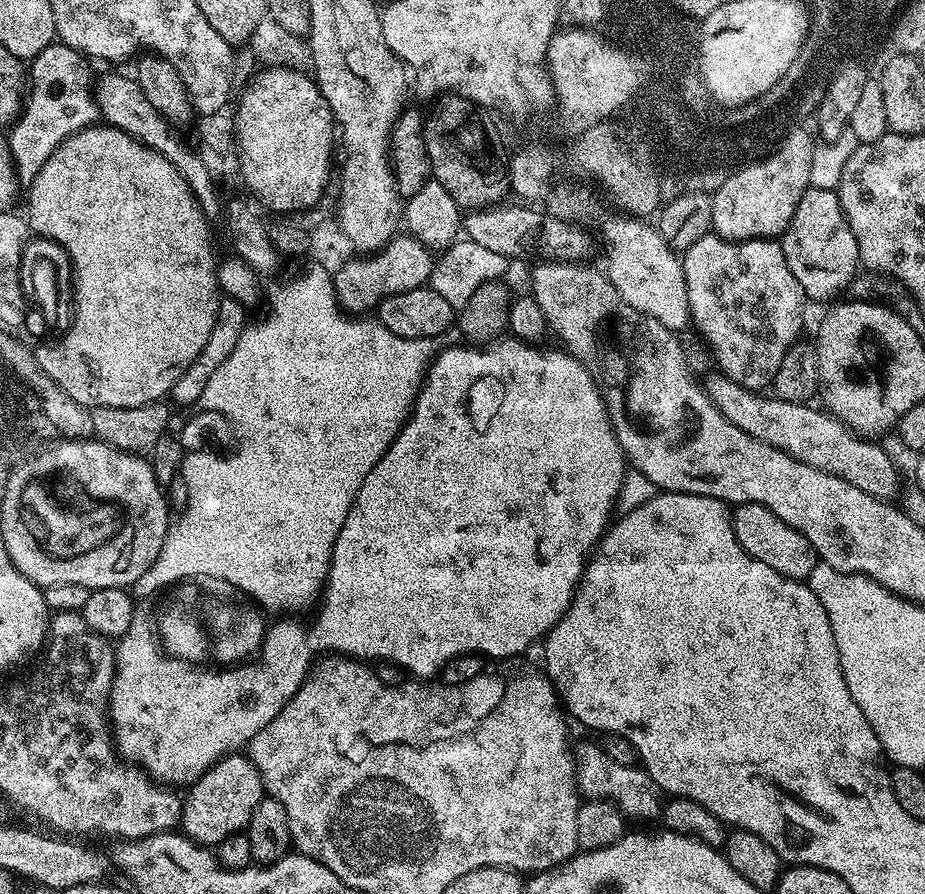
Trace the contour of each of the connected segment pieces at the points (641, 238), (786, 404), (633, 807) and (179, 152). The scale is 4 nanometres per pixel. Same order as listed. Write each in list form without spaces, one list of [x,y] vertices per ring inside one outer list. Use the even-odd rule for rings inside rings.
[[[630,218],[624,228],[624,250],[616,252],[616,274],[608,279],[621,301],[648,315],[662,326],[680,330],[689,319],[684,268],[677,253],[668,247],[655,227],[647,228],[643,219]]]
[[[712,370],[709,374],[706,391],[713,406],[731,424],[738,426],[738,430],[790,454],[803,464],[835,476],[843,476],[846,482],[850,482],[850,486],[858,486],[858,490],[866,494],[881,498],[892,498],[895,494],[896,468],[892,465],[891,458],[878,445],[871,444],[868,441],[871,439],[861,438],[827,411],[819,407],[811,408],[808,402],[777,398],[772,394],[761,394],[751,388],[743,388],[719,370]]]
[[[599,743],[577,746],[576,784],[588,795],[589,801],[607,802],[629,821],[652,820],[661,815],[662,793],[643,767],[614,762]]]
[[[108,72],[100,81],[94,84],[94,99],[99,113],[115,128],[121,128],[124,132],[131,133],[132,136],[139,138],[144,144],[154,150],[158,150],[164,157],[172,163],[186,178],[190,190],[196,196],[196,200],[201,208],[211,210],[215,206],[214,200],[214,178],[209,175],[199,151],[187,148],[180,144],[180,140],[175,136],[173,127],[164,120],[158,110],[150,108],[150,101],[142,90],[142,86],[131,75],[123,76],[120,72]]]

